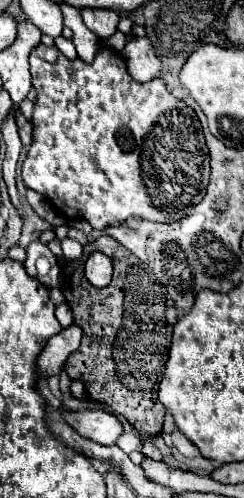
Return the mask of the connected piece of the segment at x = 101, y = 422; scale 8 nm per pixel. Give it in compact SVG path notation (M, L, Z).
M62 410L62 414L64 414L64 420L82 438L94 440L104 446L114 444L118 436L124 432L118 418L104 410Z

